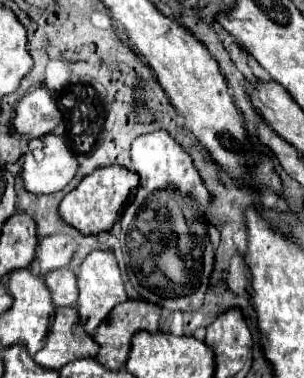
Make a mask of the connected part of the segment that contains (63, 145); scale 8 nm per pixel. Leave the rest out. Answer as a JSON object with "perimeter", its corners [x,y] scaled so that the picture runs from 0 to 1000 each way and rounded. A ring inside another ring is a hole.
{"perimeter":[[[151,354],[145,365],[112,365],[92,381],[92,402],[72,413],[72,471],[79,492],[105,513],[171,513],[204,503],[250,460],[263,429],[257,407],[237,397],[230,370],[217,360],[184,360],[184,354]],[[112,397],[138,397],[138,418],[112,418]]]}

